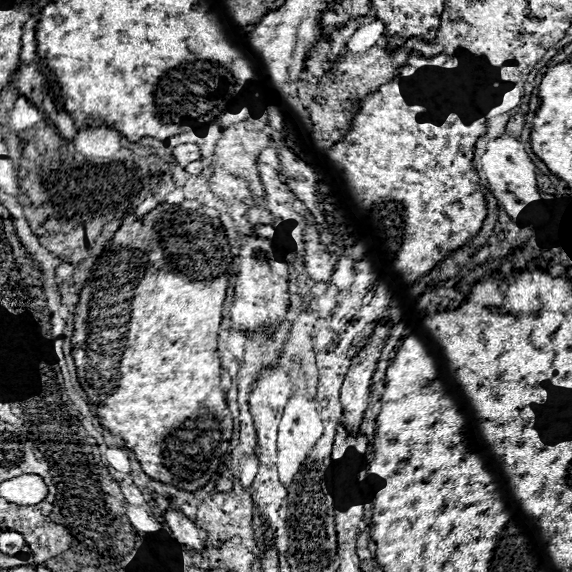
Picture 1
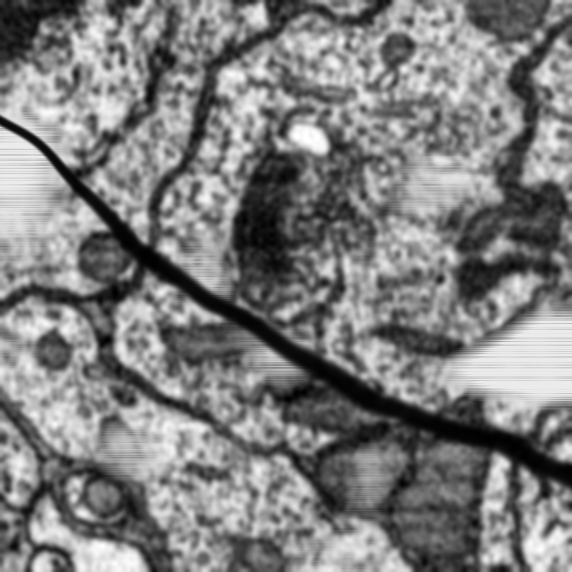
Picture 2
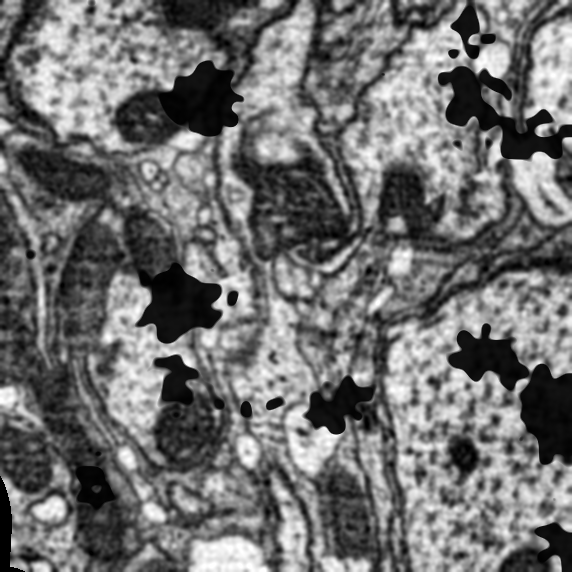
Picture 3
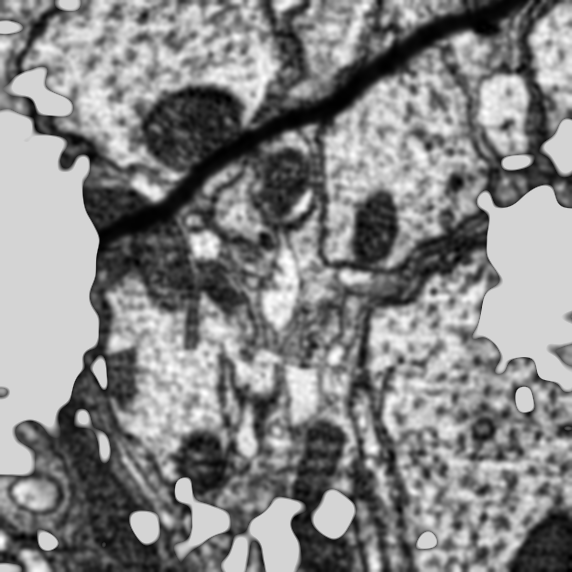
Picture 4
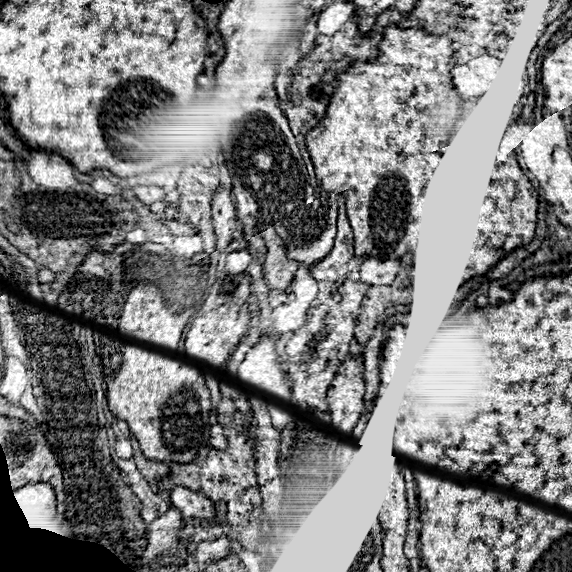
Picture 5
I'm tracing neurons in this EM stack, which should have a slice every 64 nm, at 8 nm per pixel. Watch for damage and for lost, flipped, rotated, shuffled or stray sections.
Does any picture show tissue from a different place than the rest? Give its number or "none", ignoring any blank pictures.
2

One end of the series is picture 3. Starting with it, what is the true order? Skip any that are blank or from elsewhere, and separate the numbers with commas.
3, 1, 5, 4

